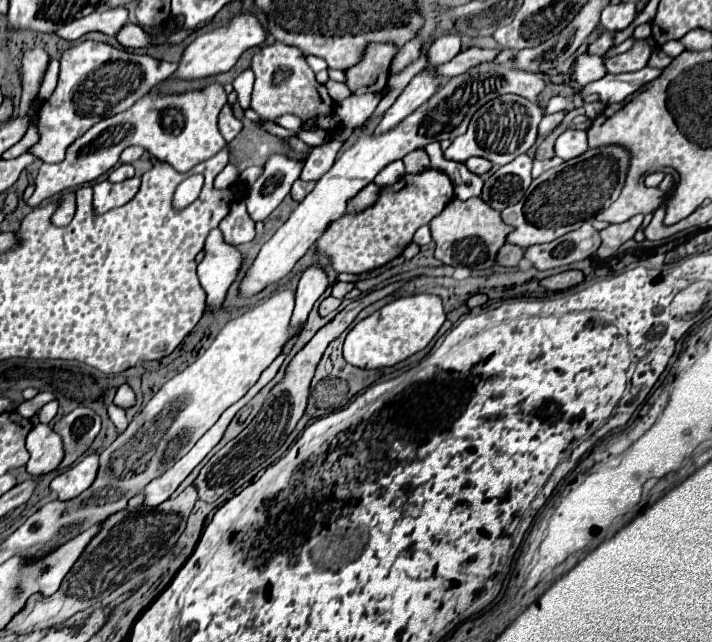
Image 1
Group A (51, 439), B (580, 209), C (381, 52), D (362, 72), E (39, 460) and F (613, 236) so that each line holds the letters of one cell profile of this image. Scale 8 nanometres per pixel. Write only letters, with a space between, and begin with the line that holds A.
A E
B
C D
F

